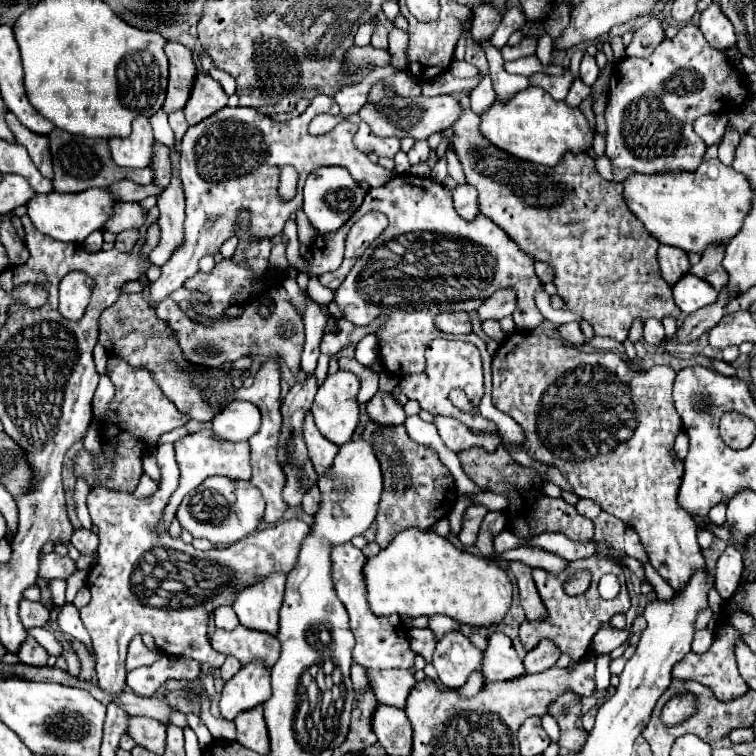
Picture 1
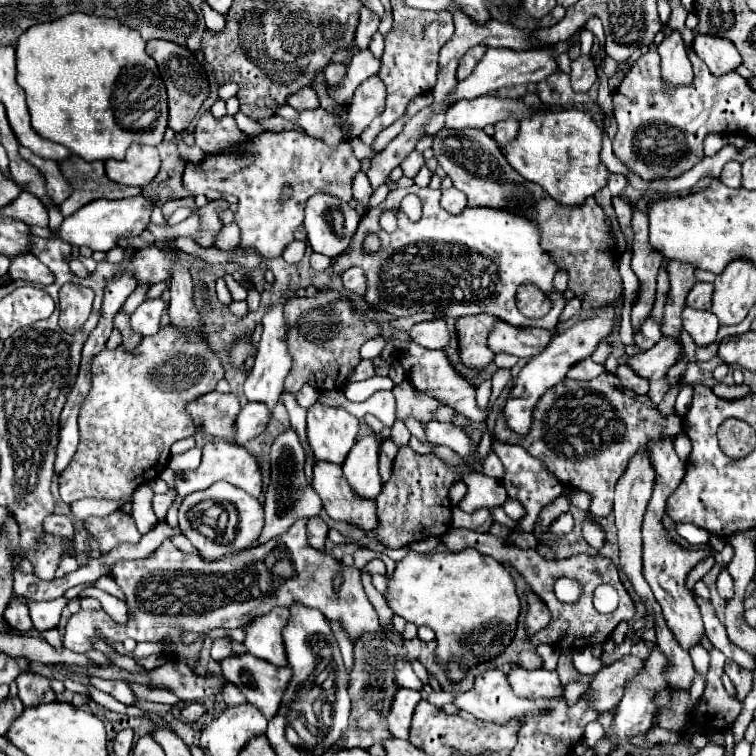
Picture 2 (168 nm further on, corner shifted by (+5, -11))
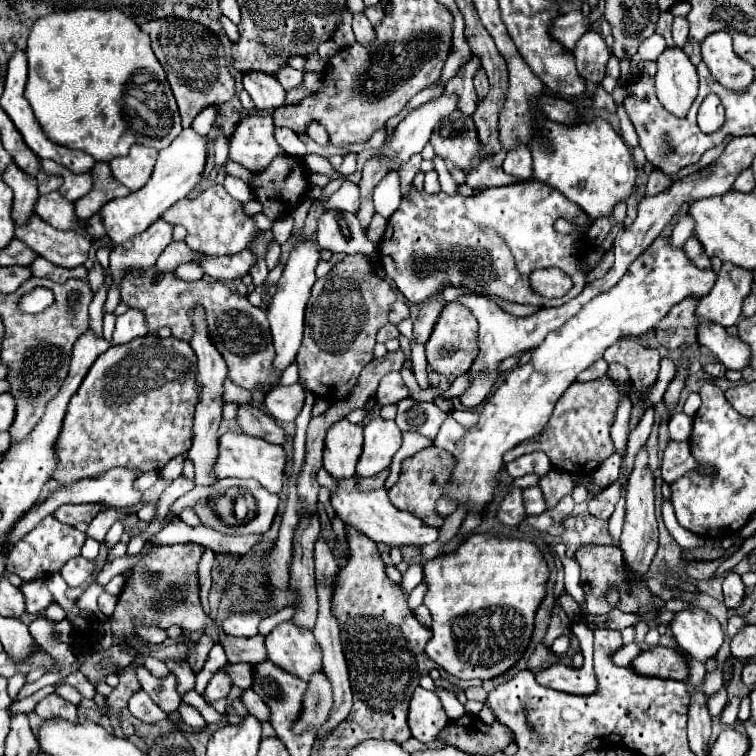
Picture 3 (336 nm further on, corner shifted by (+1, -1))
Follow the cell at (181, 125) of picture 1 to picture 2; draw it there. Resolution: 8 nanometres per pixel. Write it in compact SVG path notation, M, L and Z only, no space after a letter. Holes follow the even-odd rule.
M181 137L177 139L177 147L181 156L185 161L193 162L193 163L201 163L205 157L206 153L197 146L187 146L183 141L181 141Z

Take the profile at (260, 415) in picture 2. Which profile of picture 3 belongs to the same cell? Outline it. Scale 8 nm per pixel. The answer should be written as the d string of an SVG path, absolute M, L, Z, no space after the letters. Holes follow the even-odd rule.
M299 383L289 387L273 387L269 393L265 393L263 409L267 409L267 413L273 419L293 421L299 409L303 407L303 401L305 401L305 389Z

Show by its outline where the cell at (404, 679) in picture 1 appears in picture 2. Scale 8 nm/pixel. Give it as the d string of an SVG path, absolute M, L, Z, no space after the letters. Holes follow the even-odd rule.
M399 689L397 697L393 701L391 713L389 713L389 731L399 737L399 739L409 739L409 727L411 727L411 717L421 701L421 693L413 689Z

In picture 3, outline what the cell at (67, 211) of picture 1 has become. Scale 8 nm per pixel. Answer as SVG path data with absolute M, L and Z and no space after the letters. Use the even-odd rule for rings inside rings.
M183 129L181 135L175 137L167 149L159 151L155 171L139 191L133 191L121 199L113 199L99 209L101 223L111 241L115 245L121 245L123 241L133 239L135 235L143 233L151 223L155 223L155 219L159 219L167 207L171 207L181 197L187 197L191 189L199 183L199 175L205 165L205 153L207 153L207 141L193 129Z

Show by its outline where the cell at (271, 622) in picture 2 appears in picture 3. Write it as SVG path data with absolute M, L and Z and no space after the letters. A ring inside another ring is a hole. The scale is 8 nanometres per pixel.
M293 621L279 623L265 637L265 647L267 657L275 665L303 677L305 681L315 673L315 669L321 669L321 649L313 631L299 627Z

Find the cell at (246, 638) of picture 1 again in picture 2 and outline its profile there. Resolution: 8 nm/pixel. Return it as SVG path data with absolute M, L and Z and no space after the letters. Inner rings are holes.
M249 653L227 657L221 663L221 671L225 679L235 683L247 701L263 711L267 719L279 711L283 691L291 681L291 669L275 667Z

